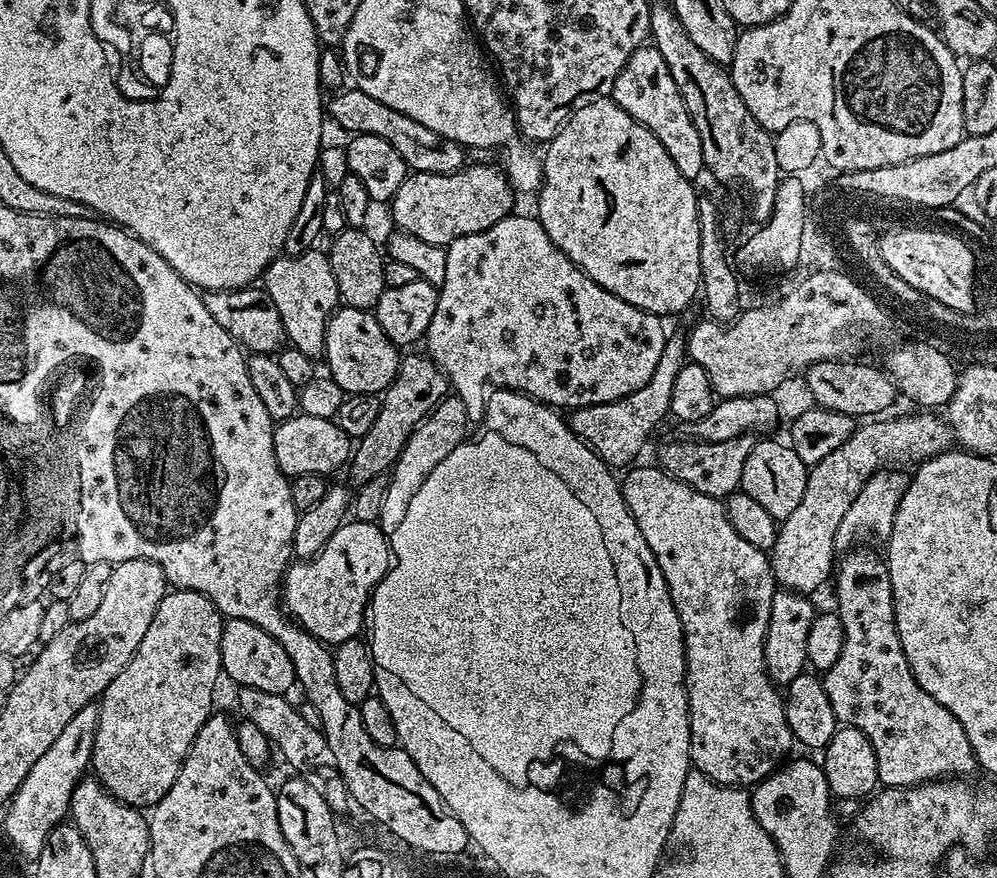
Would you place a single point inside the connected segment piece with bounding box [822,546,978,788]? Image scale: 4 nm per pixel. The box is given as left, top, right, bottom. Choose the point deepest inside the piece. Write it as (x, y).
(872, 688)

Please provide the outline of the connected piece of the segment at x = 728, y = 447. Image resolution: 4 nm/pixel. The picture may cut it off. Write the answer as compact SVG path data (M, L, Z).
M751 435L730 438L726 442L706 442L695 438L688 440L672 440L660 448L659 467L674 478L686 482L694 490L707 496L727 498L740 488L742 466L746 466L746 458L750 458L750 450L754 443Z

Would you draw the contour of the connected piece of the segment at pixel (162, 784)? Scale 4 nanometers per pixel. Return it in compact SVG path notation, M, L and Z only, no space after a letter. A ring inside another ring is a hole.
M185 588L169 591L161 599L154 622L150 622L142 642L138 642L138 650L134 650L122 674L118 674L118 678L106 686L104 695L99 697L100 717L94 734L90 768L95 779L114 799L132 808L148 810L162 799L170 786L174 786L178 770L182 770L182 762L192 748L198 730L202 730L214 712L211 691L222 670L220 647L225 623L225 617L221 616L214 602L202 593Z

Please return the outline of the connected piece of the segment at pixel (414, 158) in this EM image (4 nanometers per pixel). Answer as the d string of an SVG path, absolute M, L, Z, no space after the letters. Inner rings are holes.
M352 86L347 90L340 90L335 93L332 101L327 101L326 112L340 128L345 128L352 136L362 134L374 134L378 138L386 138L398 154L407 162L412 172L429 172L430 174L442 174L448 176L451 172L459 172L465 167L465 149L459 144L455 144L450 138L430 130L430 126L422 126L422 122L414 122L406 114L398 110L390 110L386 102L378 102L375 94L364 92L361 88Z

